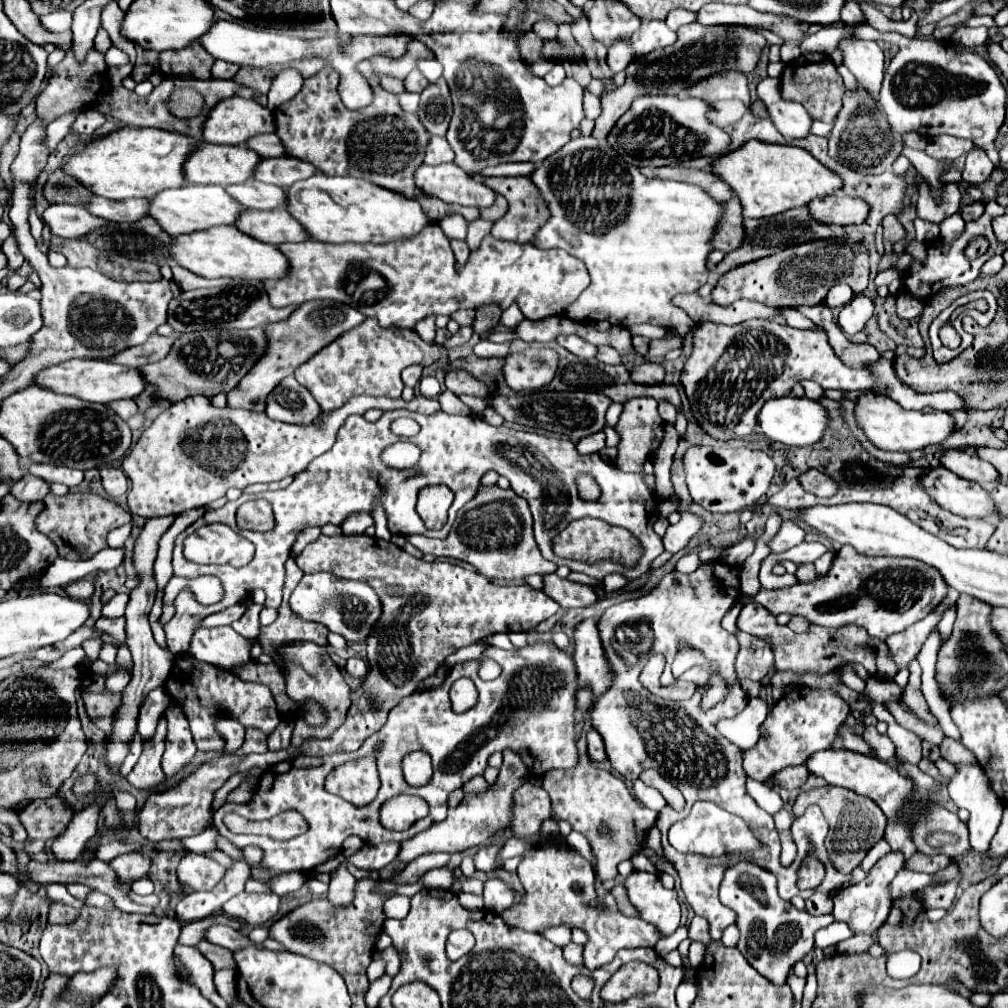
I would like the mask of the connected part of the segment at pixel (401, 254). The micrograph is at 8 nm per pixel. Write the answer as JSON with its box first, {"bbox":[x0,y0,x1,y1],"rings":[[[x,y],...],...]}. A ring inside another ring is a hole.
{"bbox":[265,222,589,328],"rings":[[[437,222],[427,224],[423,232],[407,236],[407,240],[395,240],[391,244],[323,244],[315,240],[303,240],[299,244],[279,244],[277,246],[287,260],[291,260],[291,272],[283,280],[265,280],[269,300],[273,306],[295,304],[301,306],[309,300],[335,300],[351,304],[365,316],[377,318],[385,328],[415,328],[415,324],[429,314],[453,314],[461,308],[477,308],[481,304],[499,302],[507,308],[513,300],[519,304],[521,312],[528,320],[541,320],[548,316],[563,316],[567,304],[571,304],[589,284],[589,272],[585,264],[563,252],[563,250],[539,250],[533,244],[501,242],[491,234],[485,236],[475,252],[471,252],[465,272],[455,272],[455,256],[451,252],[449,240]]]}

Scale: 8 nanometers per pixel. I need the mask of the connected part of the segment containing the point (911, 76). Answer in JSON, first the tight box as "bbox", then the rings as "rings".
{"bbox":[881,38,1007,141],"rings":[[[905,38],[899,44],[899,52],[891,60],[887,74],[881,86],[881,106],[889,118],[893,132],[919,132],[933,138],[937,134],[951,134],[957,138],[969,140],[994,141],[997,138],[1001,124],[1005,122],[1007,110],[1007,92],[1005,86],[995,72],[995,68],[975,54],[959,54],[951,42],[933,42],[933,40],[917,40]]]}

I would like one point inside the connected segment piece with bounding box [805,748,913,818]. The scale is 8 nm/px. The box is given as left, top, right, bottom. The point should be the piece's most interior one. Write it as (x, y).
(866, 775)

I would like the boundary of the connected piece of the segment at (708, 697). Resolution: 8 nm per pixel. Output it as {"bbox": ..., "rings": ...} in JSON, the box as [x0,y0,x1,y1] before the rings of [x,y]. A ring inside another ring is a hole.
{"bbox":[703,678,725,708],"rings":[[[713,678],[709,692],[703,696],[703,708],[711,708],[711,706],[717,704],[719,700],[723,700],[723,696],[725,696],[725,686],[723,686],[723,682],[721,682],[719,678]]]}

